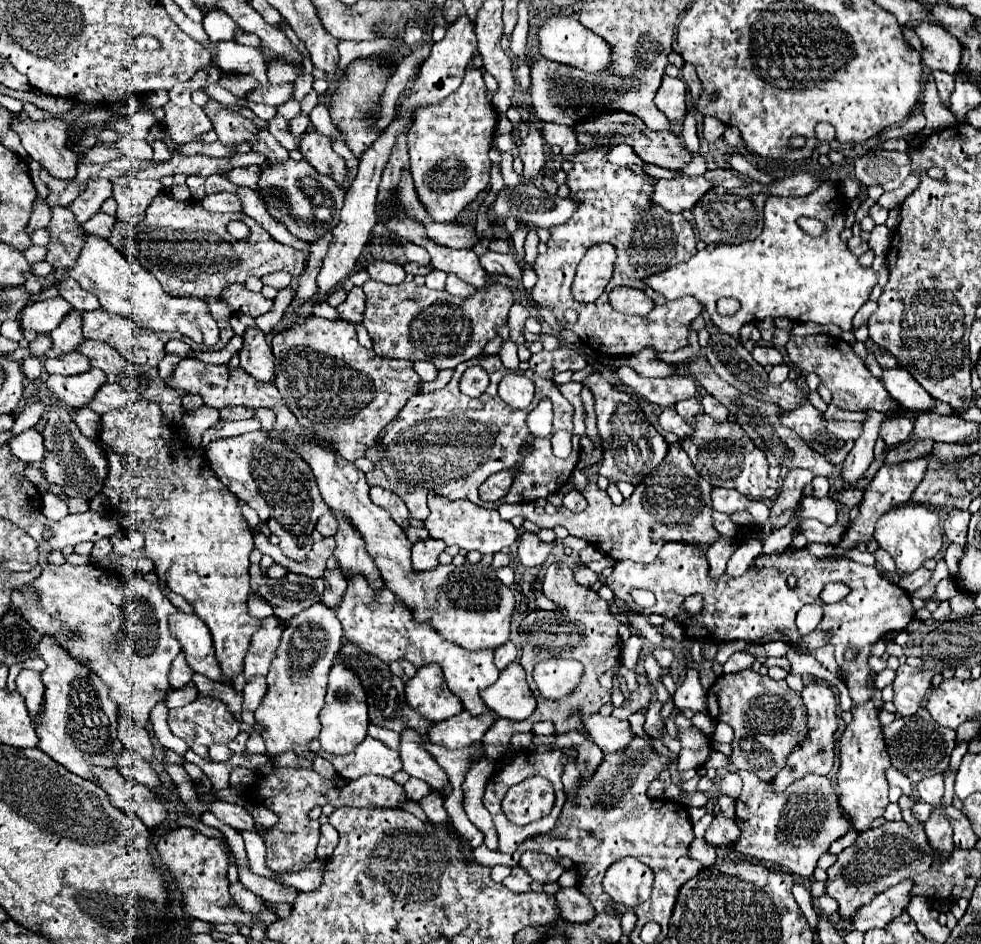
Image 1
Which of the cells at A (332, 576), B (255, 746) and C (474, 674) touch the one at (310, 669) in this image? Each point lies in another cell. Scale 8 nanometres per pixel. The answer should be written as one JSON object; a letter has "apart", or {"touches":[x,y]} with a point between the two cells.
{"A":{"touches":[327,605]},"B":{"touches":[264,743]},"C":{"touches":[340,623]}}

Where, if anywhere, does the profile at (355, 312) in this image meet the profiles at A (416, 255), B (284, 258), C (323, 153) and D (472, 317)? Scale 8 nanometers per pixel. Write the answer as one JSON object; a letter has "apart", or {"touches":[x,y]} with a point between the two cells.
{"A":"apart","B":"apart","C":"apart","D":{"touches":[365,304]}}

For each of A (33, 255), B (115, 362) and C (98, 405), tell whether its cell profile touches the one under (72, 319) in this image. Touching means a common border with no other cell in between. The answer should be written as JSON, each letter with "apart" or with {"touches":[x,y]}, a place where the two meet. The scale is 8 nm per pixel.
{"A":"apart","B":{"touches":[79,343]},"C":"apart"}

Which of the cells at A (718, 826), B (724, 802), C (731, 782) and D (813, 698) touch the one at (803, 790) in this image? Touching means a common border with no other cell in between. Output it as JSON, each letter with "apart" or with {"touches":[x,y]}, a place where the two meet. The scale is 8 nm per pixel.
{"A":{"touches":[739,831]},"B":{"touches":[734,809]},"C":{"touches":[742,785]},"D":{"touches":[796,780]}}

